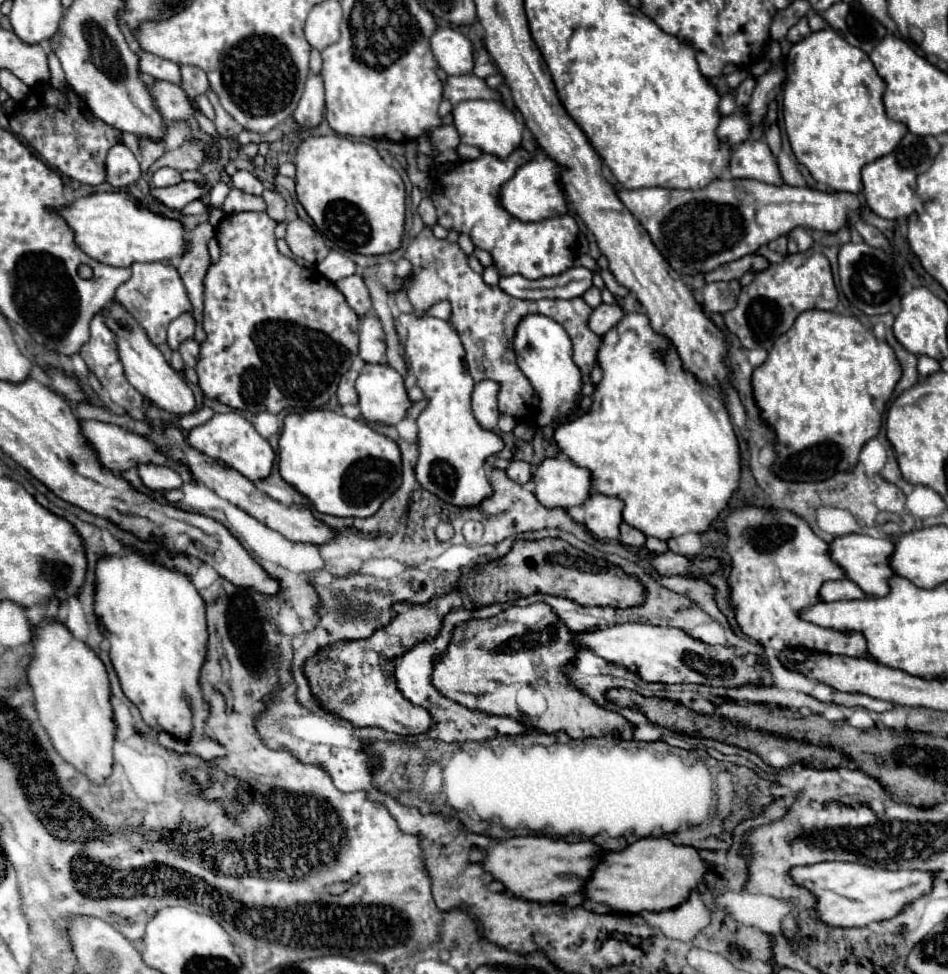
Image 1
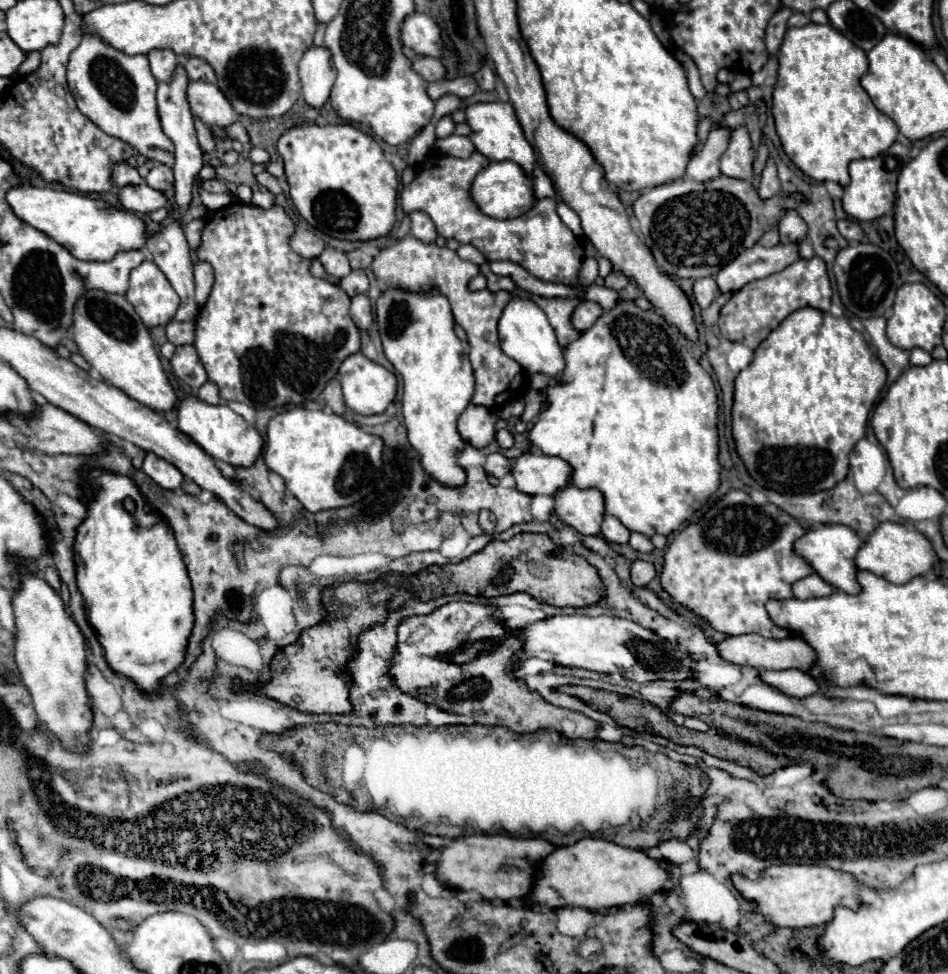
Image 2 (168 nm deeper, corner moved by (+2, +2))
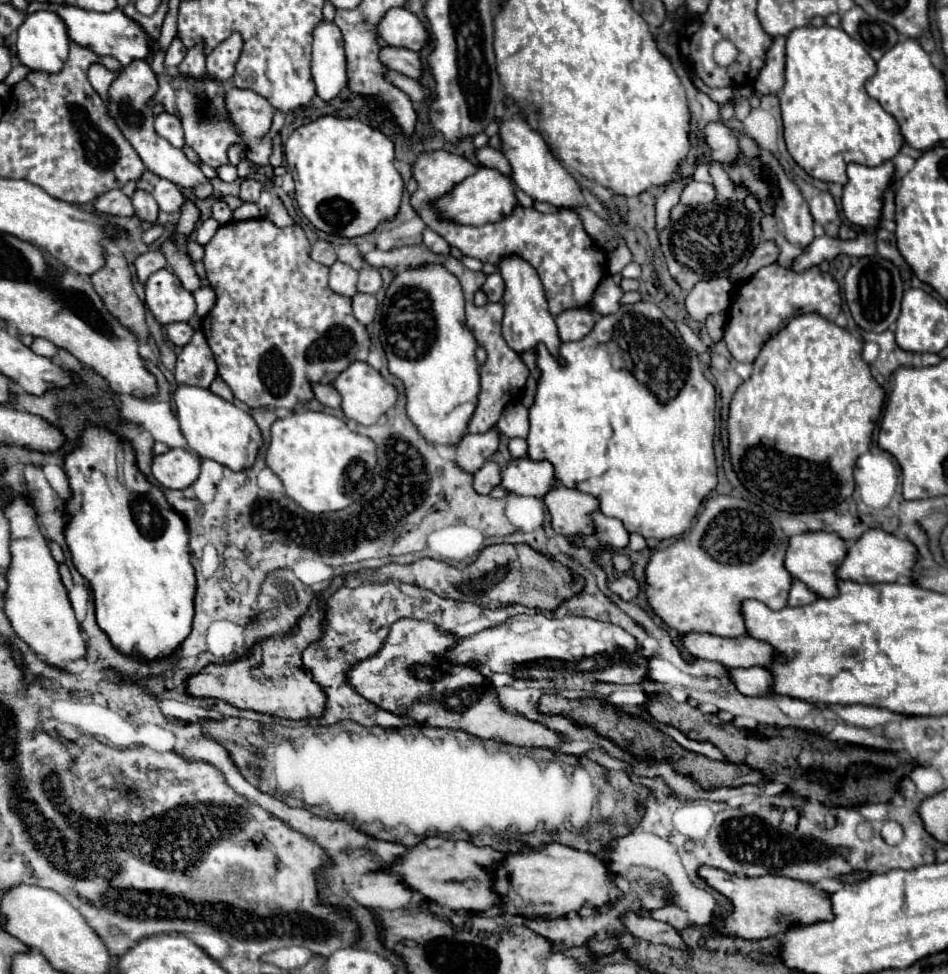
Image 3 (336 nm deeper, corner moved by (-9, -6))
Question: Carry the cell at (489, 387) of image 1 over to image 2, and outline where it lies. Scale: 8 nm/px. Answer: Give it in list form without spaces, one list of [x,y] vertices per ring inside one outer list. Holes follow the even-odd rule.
[[[470,404],[458,418],[458,432],[462,440],[466,440],[472,448],[480,450],[494,440],[496,420],[498,416],[494,412],[484,410],[484,406]]]

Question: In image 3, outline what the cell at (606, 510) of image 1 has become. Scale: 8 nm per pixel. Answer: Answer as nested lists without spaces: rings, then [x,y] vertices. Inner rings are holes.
[[[559,486],[551,490],[543,502],[551,514],[553,530],[557,534],[591,534],[591,514],[599,510],[599,502],[595,502],[591,494]]]

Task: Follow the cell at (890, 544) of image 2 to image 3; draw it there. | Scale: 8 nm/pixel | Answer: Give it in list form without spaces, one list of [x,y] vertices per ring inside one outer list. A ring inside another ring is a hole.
[[[867,530],[847,552],[845,562],[839,566],[837,576],[841,580],[853,580],[853,582],[867,582],[867,584],[877,584],[877,582],[899,582],[903,578],[911,578],[913,570],[911,566],[915,566],[915,558],[919,558],[919,552],[915,550],[915,546],[911,546],[911,542],[907,542],[907,538],[897,538],[885,530]]]

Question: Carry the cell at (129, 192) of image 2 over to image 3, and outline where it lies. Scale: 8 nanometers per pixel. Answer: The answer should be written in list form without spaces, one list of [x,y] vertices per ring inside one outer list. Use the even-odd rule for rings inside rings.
[[[109,190],[95,200],[95,210],[111,216],[133,216],[135,206],[131,206],[131,198],[123,190]]]

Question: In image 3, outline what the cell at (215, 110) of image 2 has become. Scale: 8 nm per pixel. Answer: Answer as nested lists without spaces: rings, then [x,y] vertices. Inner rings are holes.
[[[231,88],[225,92],[225,106],[231,124],[247,142],[255,142],[269,132],[275,110],[263,96],[251,90]]]

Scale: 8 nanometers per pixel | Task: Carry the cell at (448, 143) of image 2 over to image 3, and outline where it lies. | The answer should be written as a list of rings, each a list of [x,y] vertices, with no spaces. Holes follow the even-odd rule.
[[[483,146],[483,148],[477,148],[475,150],[475,158],[479,160],[481,166],[487,166],[487,168],[495,168],[507,176],[511,176],[511,170],[509,170],[509,162],[507,158],[495,150],[495,148],[489,148],[489,146]]]

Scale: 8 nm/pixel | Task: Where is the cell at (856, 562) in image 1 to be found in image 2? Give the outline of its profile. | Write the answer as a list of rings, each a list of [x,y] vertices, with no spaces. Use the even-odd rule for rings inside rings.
[[[826,524],[826,526],[818,526],[814,530],[804,532],[794,542],[794,554],[804,558],[812,566],[812,570],[832,588],[848,592],[848,594],[856,594],[860,586],[856,586],[856,566],[852,566],[852,558],[856,556],[856,550],[860,548],[860,542],[864,540],[854,530],[842,524]]]

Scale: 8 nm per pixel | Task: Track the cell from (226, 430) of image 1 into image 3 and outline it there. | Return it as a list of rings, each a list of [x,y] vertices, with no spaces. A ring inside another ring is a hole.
[[[177,386],[175,404],[181,432],[201,458],[211,458],[231,470],[247,470],[255,464],[259,448],[263,446],[263,436],[249,412],[225,402],[211,390],[195,386]]]

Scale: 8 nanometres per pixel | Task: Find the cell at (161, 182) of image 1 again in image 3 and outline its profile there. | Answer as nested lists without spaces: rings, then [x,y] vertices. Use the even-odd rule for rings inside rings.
[[[161,178],[155,184],[153,196],[155,196],[155,200],[163,212],[177,212],[185,200],[179,186],[175,186],[173,182],[167,182],[165,178]]]

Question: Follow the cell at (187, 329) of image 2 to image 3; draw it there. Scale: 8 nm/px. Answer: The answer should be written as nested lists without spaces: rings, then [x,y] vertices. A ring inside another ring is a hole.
[[[175,322],[167,326],[167,338],[175,344],[175,346],[185,346],[193,336],[193,330],[189,328],[187,322]]]

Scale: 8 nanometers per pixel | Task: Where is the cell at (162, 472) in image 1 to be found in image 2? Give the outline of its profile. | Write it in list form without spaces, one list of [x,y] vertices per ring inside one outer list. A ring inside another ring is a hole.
[[[152,452],[146,454],[144,464],[142,464],[142,472],[146,472],[158,486],[162,486],[166,490],[176,490],[184,482],[182,472],[174,464],[166,462],[164,458],[158,458]]]

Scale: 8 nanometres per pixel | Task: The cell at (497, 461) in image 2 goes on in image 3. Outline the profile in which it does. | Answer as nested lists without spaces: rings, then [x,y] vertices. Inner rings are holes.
[[[485,462],[475,474],[475,490],[479,494],[489,494],[495,486],[501,486],[501,470],[497,462]]]

